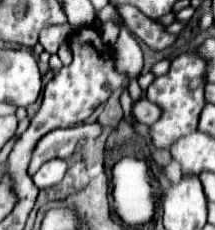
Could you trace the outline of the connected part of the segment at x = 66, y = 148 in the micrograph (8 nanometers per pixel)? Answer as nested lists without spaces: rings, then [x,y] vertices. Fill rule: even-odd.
[[[83,123],[77,127],[67,129],[53,129],[51,133],[43,135],[31,155],[27,173],[33,175],[45,161],[51,159],[67,159],[75,153],[75,149],[81,145],[83,139],[97,139],[101,135],[103,127],[99,123]]]

